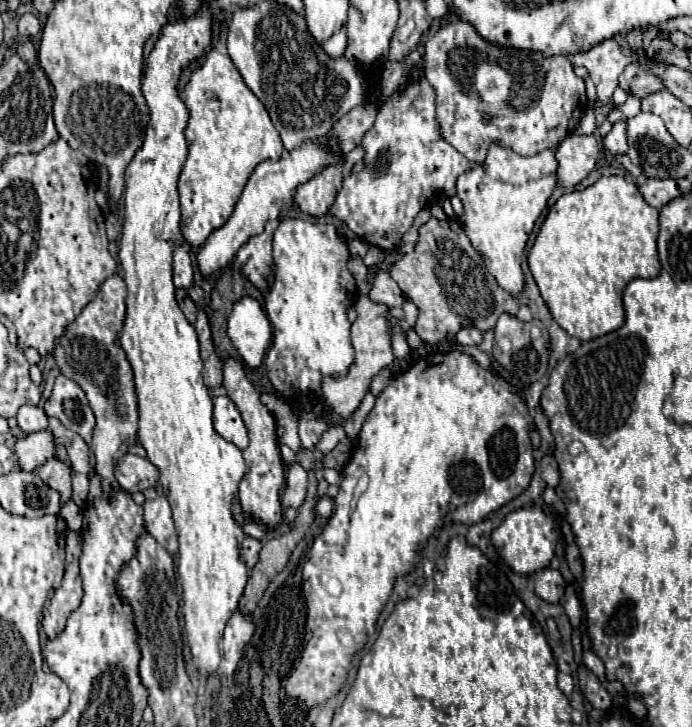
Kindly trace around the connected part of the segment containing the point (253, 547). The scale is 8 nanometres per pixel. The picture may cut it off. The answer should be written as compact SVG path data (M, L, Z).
M245 537L243 545L241 545L241 559L245 561L245 565L247 565L249 569L253 569L253 567L255 567L255 561L257 561L259 549L261 549L261 543L259 543L257 539Z

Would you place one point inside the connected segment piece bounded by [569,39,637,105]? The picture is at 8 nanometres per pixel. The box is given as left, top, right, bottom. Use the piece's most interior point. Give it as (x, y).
(605, 62)

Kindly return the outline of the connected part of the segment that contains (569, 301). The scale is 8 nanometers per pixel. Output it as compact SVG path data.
M611 175L611 177L601 177L597 183L593 183L591 187L583 189L583 191L571 191L571 193L563 193L557 203L549 209L541 229L539 229L539 235L529 251L529 269L539 285L539 291L551 311L551 315L555 317L555 321L571 335L571 337L577 337L581 341L589 341L589 339L595 339L595 337L601 337L605 333L611 333L615 329L619 329L623 323L625 323L625 309L623 309L623 301L621 301L621 295L623 295L623 289L625 285L635 279L635 277L657 277L659 271L661 271L661 263L659 263L659 255L657 255L657 233L659 233L659 211L651 205L645 203L639 187L635 183L629 183L625 181L625 177L621 175Z

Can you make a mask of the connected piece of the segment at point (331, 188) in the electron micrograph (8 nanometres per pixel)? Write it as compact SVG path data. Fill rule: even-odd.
M329 165L311 181L297 187L295 203L299 209L311 217L323 217L329 213L337 191L341 189L341 165Z

